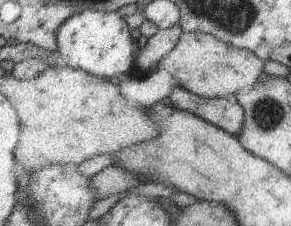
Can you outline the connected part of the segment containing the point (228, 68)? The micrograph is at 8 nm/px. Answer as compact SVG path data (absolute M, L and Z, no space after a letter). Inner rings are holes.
M190 31L182 33L178 46L160 60L158 68L168 70L184 89L216 99L251 89L264 75L264 62L251 50L226 44L211 34Z

